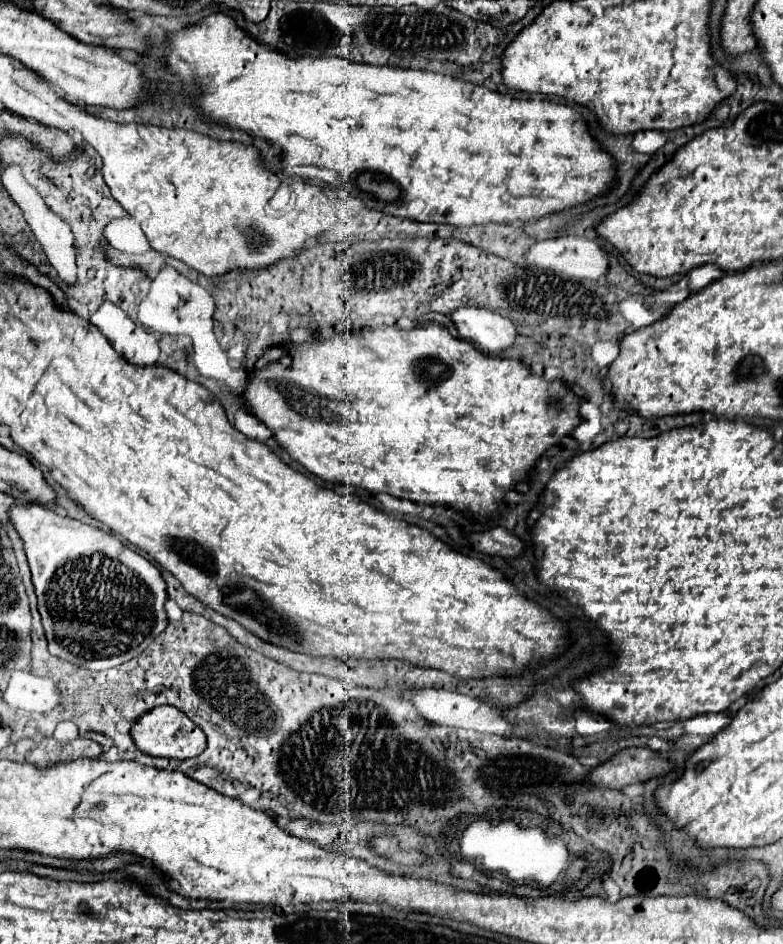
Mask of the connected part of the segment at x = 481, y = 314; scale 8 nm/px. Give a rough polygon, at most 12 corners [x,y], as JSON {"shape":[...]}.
{"shape":[[461,307],[451,315],[463,339],[489,353],[519,337],[509,319],[489,309]]}

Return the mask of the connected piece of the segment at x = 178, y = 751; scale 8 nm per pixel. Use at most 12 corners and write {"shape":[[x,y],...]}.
{"shape":[[153,707],[131,727],[151,757],[191,759],[205,733],[177,707]]}

